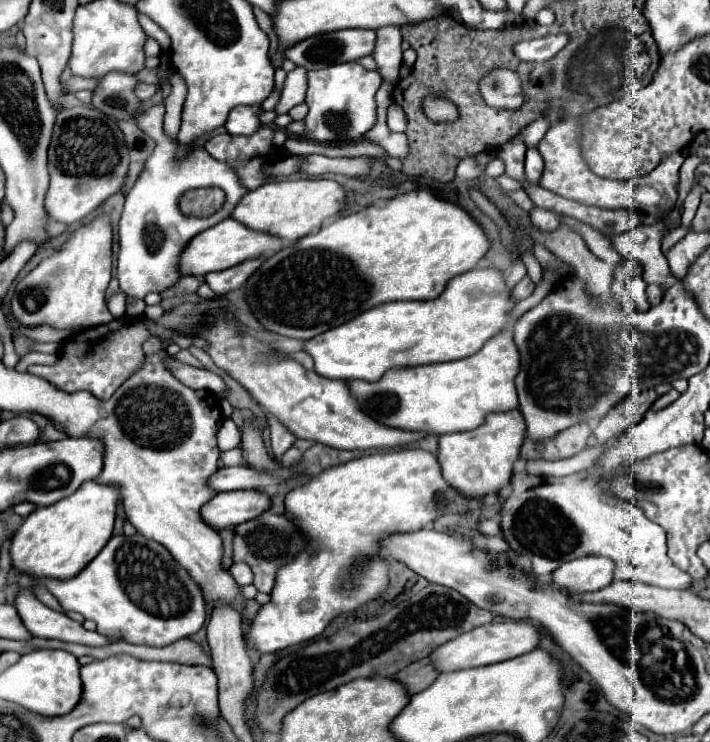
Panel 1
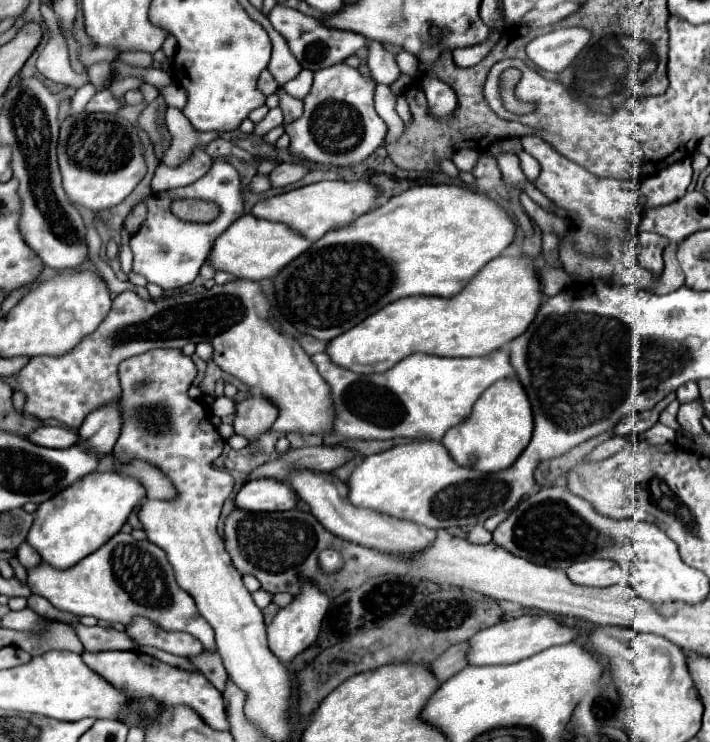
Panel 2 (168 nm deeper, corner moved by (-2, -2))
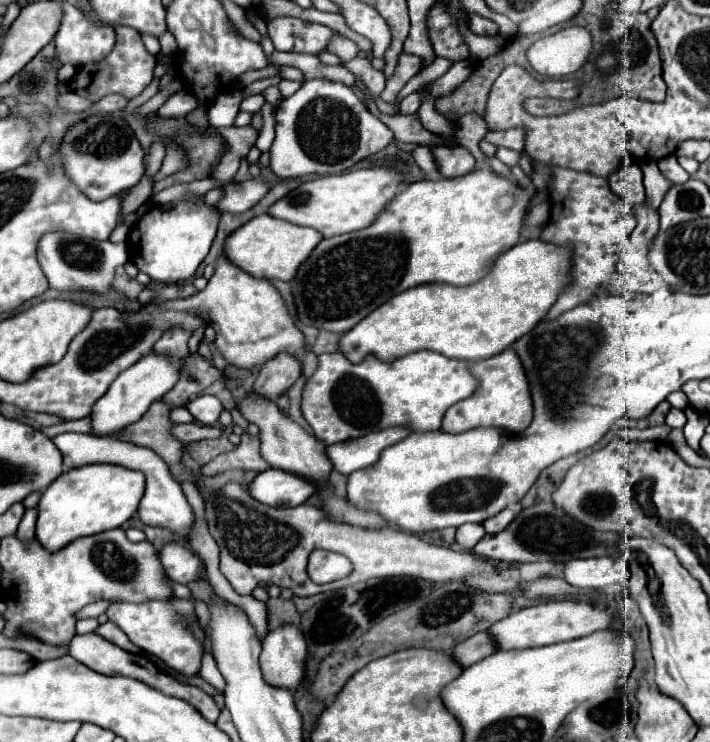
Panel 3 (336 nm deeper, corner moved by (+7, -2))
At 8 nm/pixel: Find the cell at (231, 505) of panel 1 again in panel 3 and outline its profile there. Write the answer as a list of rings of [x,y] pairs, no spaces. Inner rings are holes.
[[[267,469],[249,483],[249,493],[269,507],[295,507],[305,503],[315,493],[315,487],[307,479],[287,475],[287,471]]]

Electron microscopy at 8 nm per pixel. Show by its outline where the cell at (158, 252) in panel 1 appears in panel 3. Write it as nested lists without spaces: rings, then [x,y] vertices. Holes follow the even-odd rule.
[[[197,197],[193,201],[167,203],[165,207],[151,205],[149,213],[141,221],[137,221],[129,231],[129,239],[127,239],[129,259],[139,267],[139,271],[147,273],[153,281],[159,281],[159,283],[189,281],[211,249],[211,243],[213,243],[213,237],[215,237],[215,231],[217,231],[217,223],[219,223],[219,215],[215,213],[213,207],[203,205],[201,197]]]

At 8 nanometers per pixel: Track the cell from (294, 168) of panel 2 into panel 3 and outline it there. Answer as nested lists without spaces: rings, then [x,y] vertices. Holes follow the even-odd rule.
[[[249,179],[245,183],[231,183],[223,191],[225,195],[215,205],[215,211],[219,211],[219,215],[243,213],[265,197],[265,193],[269,191],[269,185],[263,179]]]

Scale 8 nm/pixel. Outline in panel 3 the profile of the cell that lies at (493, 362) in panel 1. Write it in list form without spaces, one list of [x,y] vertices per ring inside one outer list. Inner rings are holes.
[[[419,351],[407,357],[395,359],[393,363],[379,361],[375,357],[367,357],[363,363],[353,365],[343,353],[323,353],[319,355],[319,369],[307,379],[303,389],[301,411],[305,421],[311,425],[317,439],[325,445],[343,443],[347,439],[363,437],[373,431],[381,431],[387,427],[411,427],[413,431],[437,431],[441,427],[441,419],[445,411],[461,399],[467,399],[477,389],[477,379],[469,373],[469,363],[459,359],[447,359],[439,353]]]

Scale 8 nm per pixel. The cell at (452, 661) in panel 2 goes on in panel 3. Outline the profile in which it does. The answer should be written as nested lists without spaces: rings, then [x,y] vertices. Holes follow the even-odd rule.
[[[483,631],[483,633],[475,633],[471,639],[459,643],[453,649],[453,655],[461,667],[469,667],[469,665],[479,663],[481,659],[489,657],[495,651],[497,651],[495,641],[491,639],[489,631]]]

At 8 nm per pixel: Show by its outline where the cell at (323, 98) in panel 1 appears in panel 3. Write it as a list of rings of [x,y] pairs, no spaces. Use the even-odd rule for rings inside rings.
[[[313,79],[305,81],[297,93],[285,97],[275,109],[275,141],[271,145],[271,161],[269,169],[279,179],[295,179],[303,175],[325,175],[325,173],[341,173],[353,167],[357,161],[379,153],[393,139],[393,131],[381,123],[359,97],[345,83],[329,81],[329,79]]]

